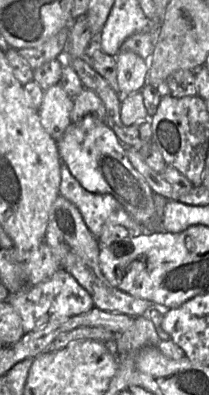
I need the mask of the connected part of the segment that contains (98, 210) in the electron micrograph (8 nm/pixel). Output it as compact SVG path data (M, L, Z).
M63 162L61 164L61 183L59 191L60 195L72 202L78 208L88 229L97 238L97 241L105 224L124 226L130 231L131 235L138 235L160 228L165 203L168 200L163 196L154 193L154 200L156 205L155 217L147 224L139 223L124 209L124 207L112 195L93 193L83 188L78 182L78 180L71 174L66 164L64 164Z

